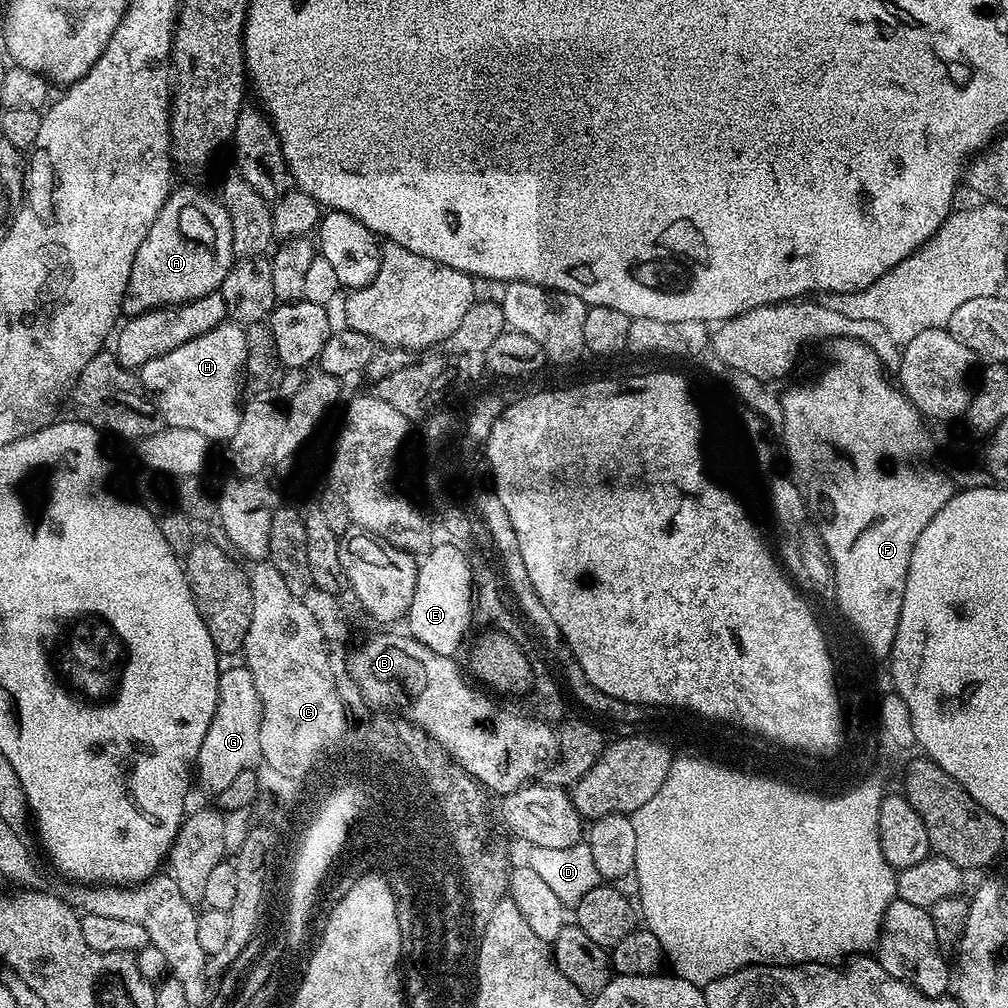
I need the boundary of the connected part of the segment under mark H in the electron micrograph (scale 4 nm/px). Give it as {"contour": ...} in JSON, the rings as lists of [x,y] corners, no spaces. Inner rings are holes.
{"contour":[[[225,322],[206,330],[206,334],[190,338],[176,348],[180,351],[180,427],[194,430],[210,442],[231,441],[238,430],[242,415],[242,381],[244,379],[244,359],[246,358],[246,332],[235,322]]]}

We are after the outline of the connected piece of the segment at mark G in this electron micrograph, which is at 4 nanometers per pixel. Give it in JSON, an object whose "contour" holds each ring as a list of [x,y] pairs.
{"contour":[[[225,667],[220,673],[216,709],[210,726],[206,730],[206,738],[202,738],[202,746],[198,750],[198,758],[194,765],[195,775],[200,776],[200,784],[209,788],[212,794],[218,794],[238,778],[238,774],[249,771],[260,754],[260,698],[254,684],[254,678],[247,667]]]}

